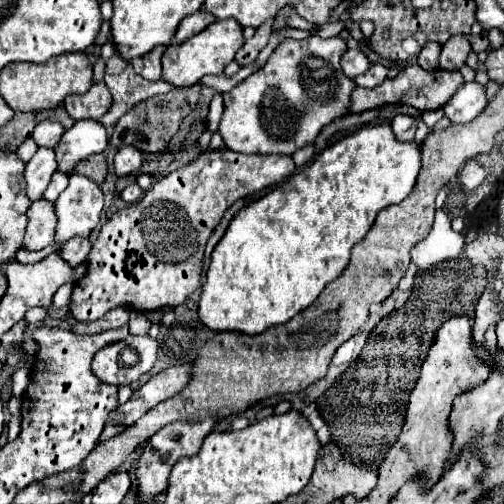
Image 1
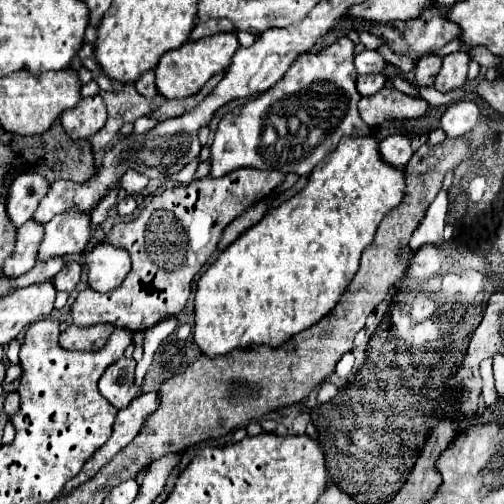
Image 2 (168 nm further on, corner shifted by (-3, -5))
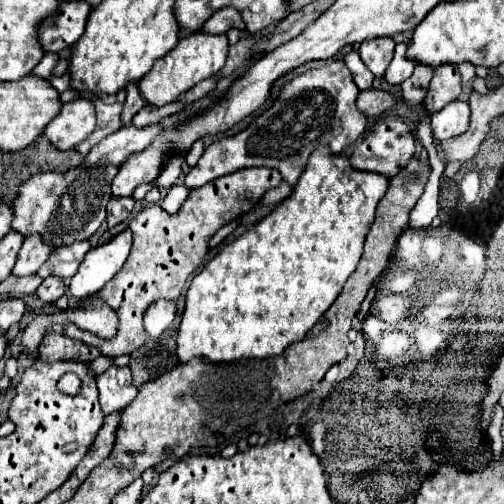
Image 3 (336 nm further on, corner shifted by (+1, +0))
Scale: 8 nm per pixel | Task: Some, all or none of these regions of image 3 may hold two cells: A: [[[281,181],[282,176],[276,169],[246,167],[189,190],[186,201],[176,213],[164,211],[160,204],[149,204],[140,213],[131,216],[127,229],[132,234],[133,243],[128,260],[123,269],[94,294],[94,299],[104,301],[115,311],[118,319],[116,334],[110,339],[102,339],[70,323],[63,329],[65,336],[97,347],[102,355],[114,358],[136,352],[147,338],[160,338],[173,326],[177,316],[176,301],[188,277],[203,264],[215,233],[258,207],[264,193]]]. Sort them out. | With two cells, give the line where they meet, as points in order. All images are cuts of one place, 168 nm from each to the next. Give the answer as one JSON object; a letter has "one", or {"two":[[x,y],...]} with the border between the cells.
{"A":{"two":[[175,302],[169,299],[158,299],[146,310],[142,317],[142,324],[147,337]]}}

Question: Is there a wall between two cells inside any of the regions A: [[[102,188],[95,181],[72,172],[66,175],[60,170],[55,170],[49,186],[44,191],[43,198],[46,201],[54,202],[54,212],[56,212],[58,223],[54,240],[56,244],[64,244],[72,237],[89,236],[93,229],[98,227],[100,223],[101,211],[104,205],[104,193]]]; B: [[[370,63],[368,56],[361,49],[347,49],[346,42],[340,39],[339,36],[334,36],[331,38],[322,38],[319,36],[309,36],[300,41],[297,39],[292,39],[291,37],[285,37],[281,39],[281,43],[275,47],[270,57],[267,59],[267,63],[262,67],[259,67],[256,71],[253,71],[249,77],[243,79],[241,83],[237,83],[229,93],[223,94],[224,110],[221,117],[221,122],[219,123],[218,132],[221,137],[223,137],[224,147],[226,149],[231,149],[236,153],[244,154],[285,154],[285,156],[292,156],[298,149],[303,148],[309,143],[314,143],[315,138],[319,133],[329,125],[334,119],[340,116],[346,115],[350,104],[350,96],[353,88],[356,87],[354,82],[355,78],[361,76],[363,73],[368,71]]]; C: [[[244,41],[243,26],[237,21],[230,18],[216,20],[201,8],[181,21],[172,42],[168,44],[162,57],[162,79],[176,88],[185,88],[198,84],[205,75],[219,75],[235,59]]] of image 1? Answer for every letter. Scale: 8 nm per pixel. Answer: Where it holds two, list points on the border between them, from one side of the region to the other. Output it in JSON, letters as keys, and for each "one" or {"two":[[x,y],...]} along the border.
{"A":{"two":[[68,176],[67,185],[54,202]]},"B":{"two":[[348,49],[340,57],[339,64],[341,70],[353,80]]},"C":{"two":[[215,19],[211,24],[182,42],[171,43]]}}

